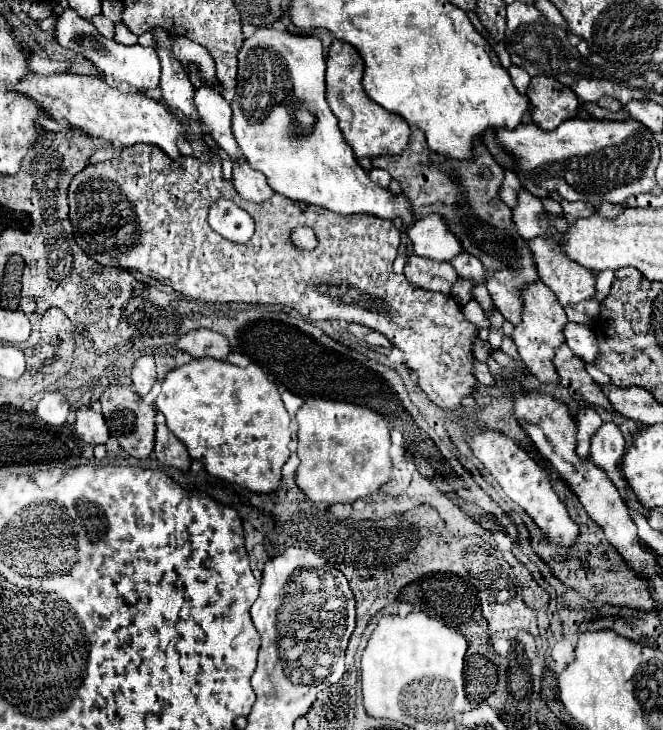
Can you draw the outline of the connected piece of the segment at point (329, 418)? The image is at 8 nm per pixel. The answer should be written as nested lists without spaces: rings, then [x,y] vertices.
[[[308,398],[304,406],[296,412],[296,422],[298,422],[298,458],[300,458],[300,466],[296,470],[296,484],[310,500],[326,504],[354,502],[362,496],[376,494],[382,488],[382,484],[390,480],[392,476],[392,460],[388,454],[390,428],[380,414],[350,402]]]

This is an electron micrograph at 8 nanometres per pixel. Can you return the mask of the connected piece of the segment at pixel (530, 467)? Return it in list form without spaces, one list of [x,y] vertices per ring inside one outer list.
[[[492,430],[476,434],[470,440],[470,448],[472,448],[475,457],[494,474],[496,482],[500,486],[504,486],[504,492],[514,502],[524,506],[528,516],[540,526],[540,530],[548,538],[552,538],[556,544],[562,544],[562,546],[572,546],[574,544],[574,538],[578,534],[578,526],[568,516],[566,506],[556,496],[556,492],[554,492],[552,484],[548,482],[546,474],[542,472],[542,468],[536,466],[536,462],[532,462],[532,458],[522,448],[518,448],[508,436],[502,436],[502,434],[492,432]]]

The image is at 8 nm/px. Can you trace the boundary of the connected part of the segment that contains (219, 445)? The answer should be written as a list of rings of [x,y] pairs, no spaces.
[[[214,358],[192,360],[168,372],[156,398],[156,408],[166,416],[166,424],[176,434],[176,438],[184,442],[190,458],[200,460],[210,476],[238,484],[258,494],[268,494],[278,488],[280,470],[290,456],[290,416],[282,404],[277,383],[268,380],[266,372],[260,366],[250,364],[246,368],[240,368]]]

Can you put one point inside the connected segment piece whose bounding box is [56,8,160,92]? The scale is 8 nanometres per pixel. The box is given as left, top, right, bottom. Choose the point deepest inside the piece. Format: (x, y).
(137, 66)

